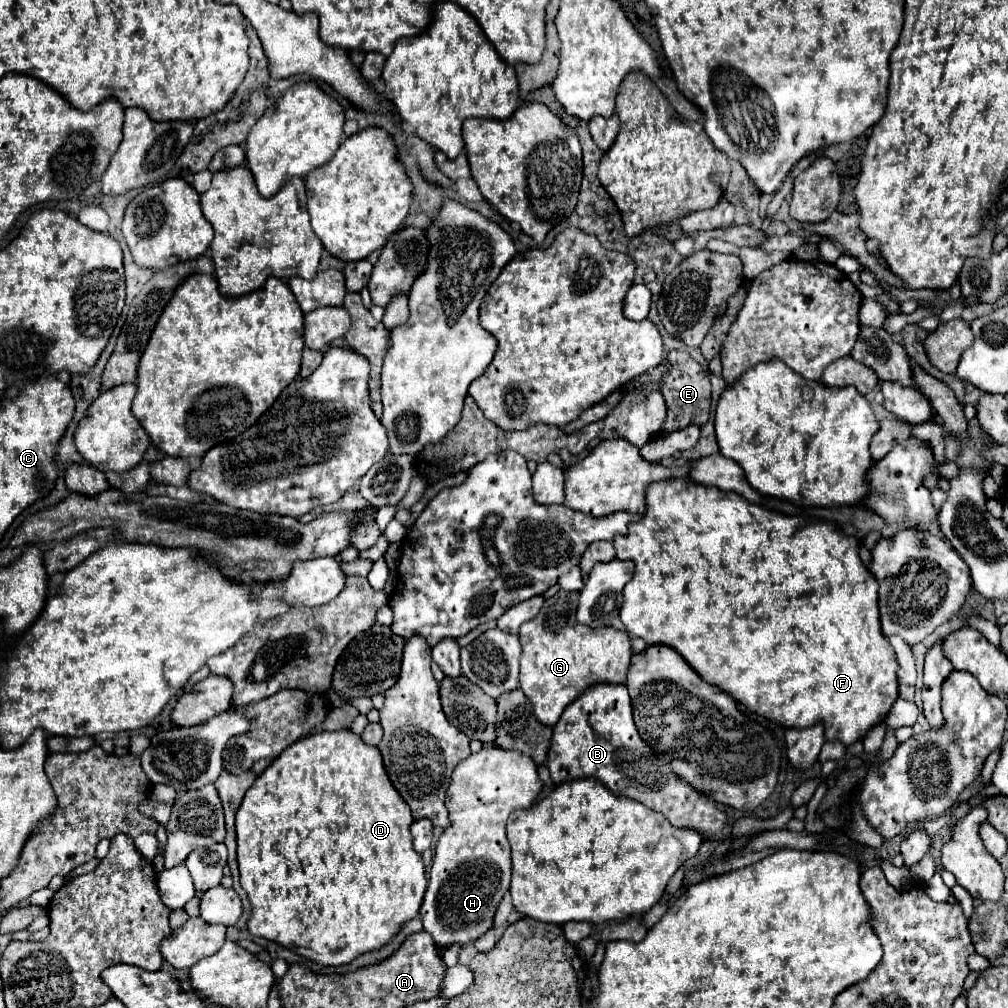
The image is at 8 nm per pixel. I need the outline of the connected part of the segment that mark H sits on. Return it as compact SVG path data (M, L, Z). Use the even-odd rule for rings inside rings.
M483 746L477 754L471 754L457 764L451 776L451 786L447 790L447 810L449 810L449 828L441 834L433 866L429 870L429 886L421 906L423 930L427 930L437 946L445 944L467 944L477 940L483 932L493 926L493 914L503 894L509 890L511 880L511 850L505 834L505 822L513 810L529 808L541 792L541 778L533 760L527 760L521 752L503 750L497 746Z

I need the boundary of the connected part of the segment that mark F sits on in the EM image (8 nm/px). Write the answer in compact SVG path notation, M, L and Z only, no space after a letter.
M671 480L653 482L651 486L647 486L645 516L639 522L631 522L625 536L617 534L613 540L617 558L635 562L635 574L623 590L623 606L619 612L625 630L631 636L647 640L647 644L667 644L671 648L677 648L677 652L689 662L691 668L695 668L695 672L705 682L723 688L723 692L731 694L739 704L743 704L751 712L771 718L781 726L805 728L813 726L815 722L823 722L827 740L839 740L845 746L853 744L855 740L863 740L875 724L881 724L887 718L897 698L899 662L895 658L893 646L881 630L877 604L879 584L859 558L859 540L855 536L841 532L833 520L785 516L775 510L767 510L763 506L745 502L735 492L721 492L717 488L695 484L693 480L685 480L687 488L681 486L679 492L667 494L667 484L671 484Z

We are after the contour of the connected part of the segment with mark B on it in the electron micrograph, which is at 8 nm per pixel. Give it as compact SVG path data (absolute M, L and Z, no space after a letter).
M593 684L573 700L553 728L547 766L555 784L579 778L595 778L617 796L633 798L661 812L673 826L695 828L701 834L719 832L727 816L705 794L679 780L663 760L641 740L631 714L631 698L625 684Z

